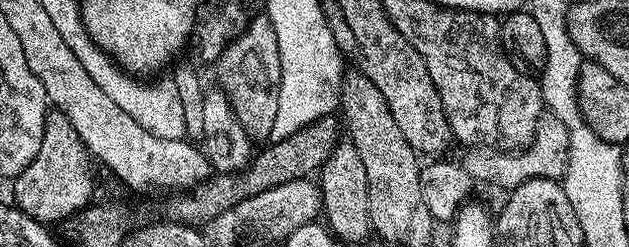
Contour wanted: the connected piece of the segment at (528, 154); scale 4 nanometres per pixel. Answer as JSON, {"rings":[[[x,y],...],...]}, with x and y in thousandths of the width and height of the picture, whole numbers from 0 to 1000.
{"rings":[[[862,445],[854,482],[851,555],[825,611],[792,611],[782,595],[747,591],[739,632],[730,644],[734,676],[749,700],[760,745],[779,741],[784,757],[798,757],[803,781],[812,777],[825,749],[846,725],[897,729],[905,632],[905,543],[901,506],[882,457]]]}

